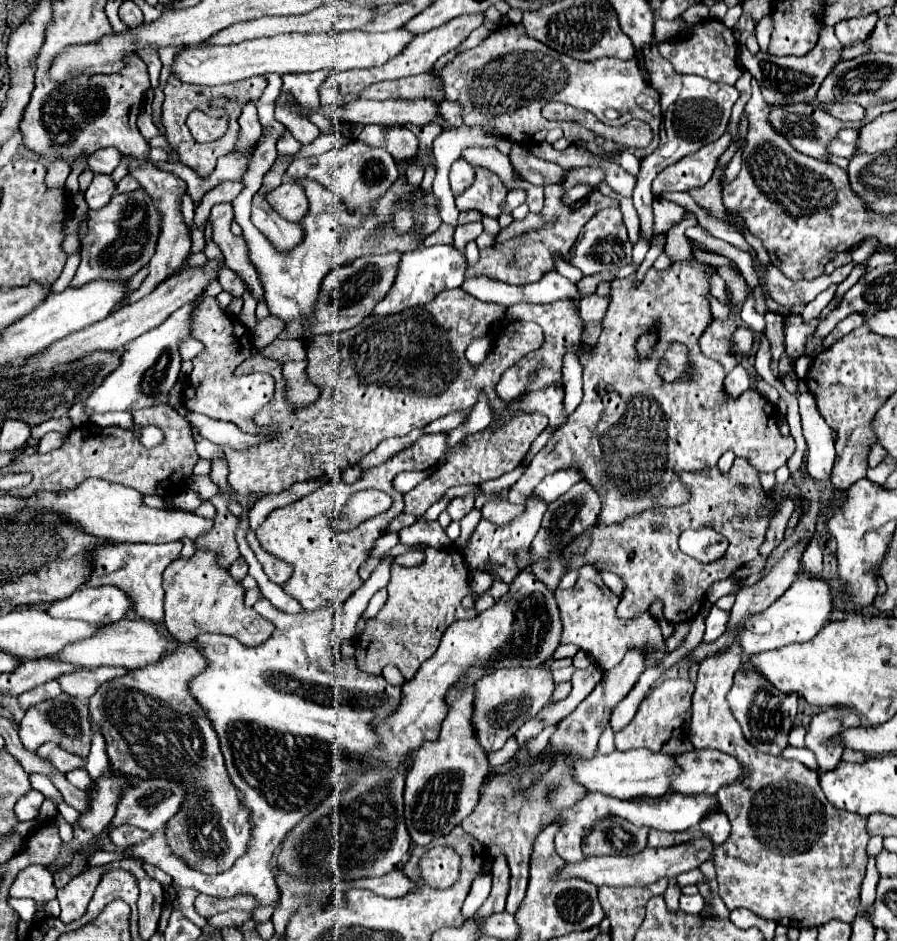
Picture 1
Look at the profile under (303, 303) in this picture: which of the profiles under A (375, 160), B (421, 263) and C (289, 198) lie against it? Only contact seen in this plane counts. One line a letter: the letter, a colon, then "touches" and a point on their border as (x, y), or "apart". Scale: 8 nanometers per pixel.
A: touches (383, 193)
B: touches (411, 250)
C: touches (306, 197)

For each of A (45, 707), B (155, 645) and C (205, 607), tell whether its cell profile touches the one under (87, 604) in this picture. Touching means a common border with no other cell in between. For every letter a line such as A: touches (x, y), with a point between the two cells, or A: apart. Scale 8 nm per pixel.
A: apart
B: touches (114, 622)
C: apart

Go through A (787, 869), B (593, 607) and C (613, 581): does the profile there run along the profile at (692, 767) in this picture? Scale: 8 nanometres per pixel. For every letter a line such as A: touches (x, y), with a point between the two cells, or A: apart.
A: touches (731, 756)
B: apart
C: apart

